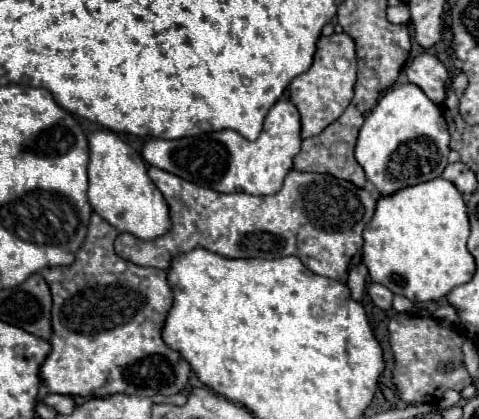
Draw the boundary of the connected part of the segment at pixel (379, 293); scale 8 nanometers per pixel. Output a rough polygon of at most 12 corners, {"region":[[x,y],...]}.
{"region":[[372,283],[368,295],[380,309],[392,309],[394,293]]}

